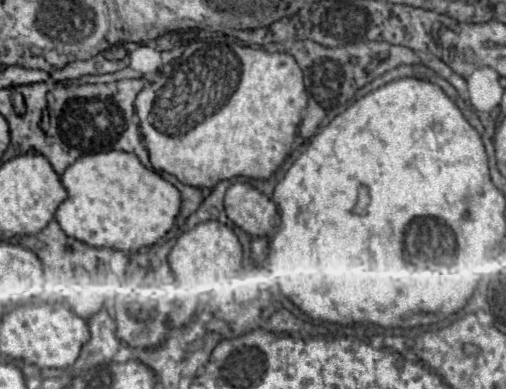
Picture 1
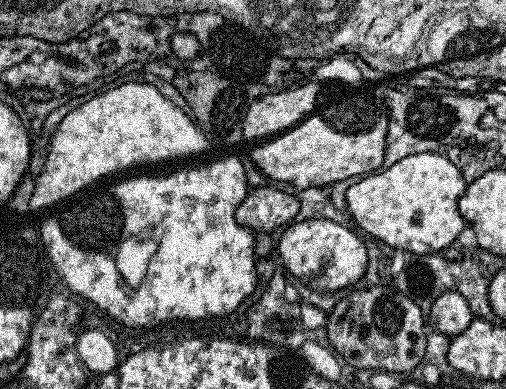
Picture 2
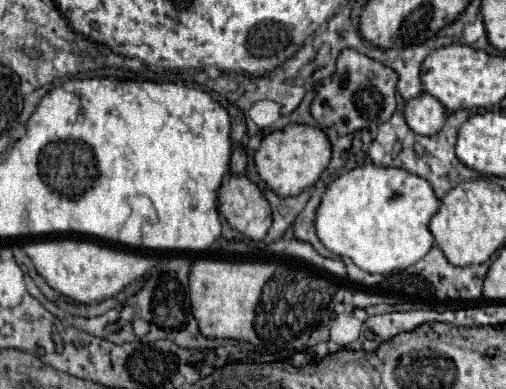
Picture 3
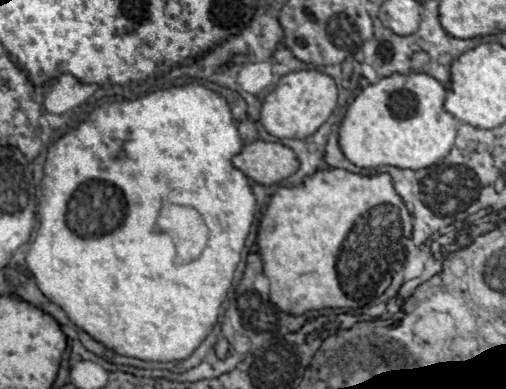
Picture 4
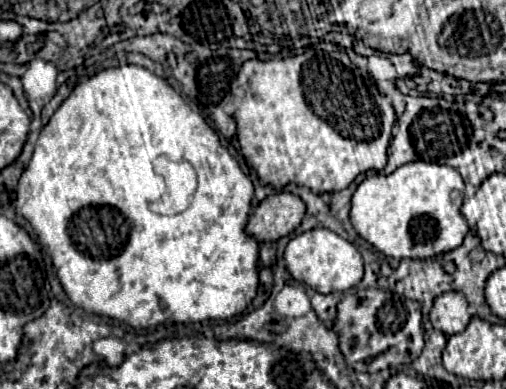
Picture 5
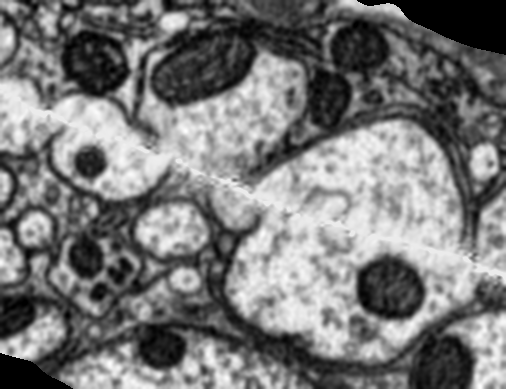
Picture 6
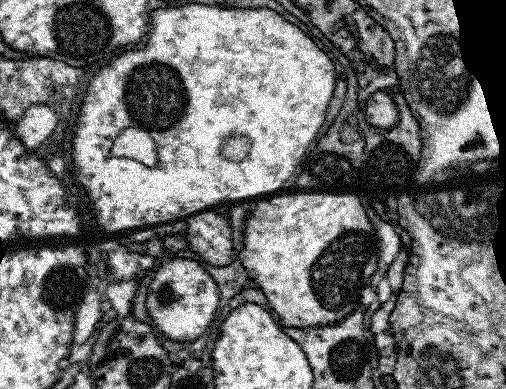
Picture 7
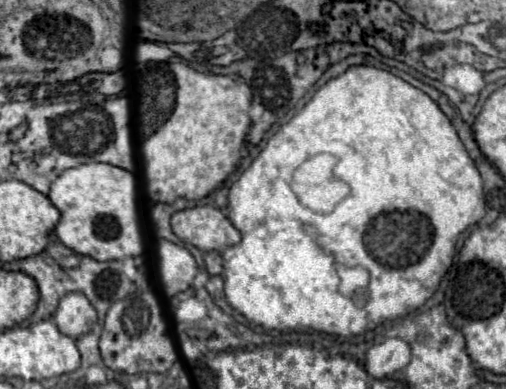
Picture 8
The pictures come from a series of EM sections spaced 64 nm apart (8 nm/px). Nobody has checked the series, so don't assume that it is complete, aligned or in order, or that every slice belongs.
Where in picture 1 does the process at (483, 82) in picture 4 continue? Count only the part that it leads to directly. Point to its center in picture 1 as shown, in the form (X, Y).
(23, 195)

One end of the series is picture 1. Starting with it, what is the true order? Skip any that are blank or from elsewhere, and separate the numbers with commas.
1, 3, 6, 5, 4, 8, 2, 7

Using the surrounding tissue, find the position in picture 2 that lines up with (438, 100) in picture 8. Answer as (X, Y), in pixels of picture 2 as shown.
(63, 113)

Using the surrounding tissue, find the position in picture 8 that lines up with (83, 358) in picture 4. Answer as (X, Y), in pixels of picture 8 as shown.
(460, 99)

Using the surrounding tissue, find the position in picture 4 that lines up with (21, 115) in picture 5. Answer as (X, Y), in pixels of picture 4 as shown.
(62, 347)

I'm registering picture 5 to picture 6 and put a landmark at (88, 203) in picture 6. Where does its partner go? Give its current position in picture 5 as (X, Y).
(409, 264)

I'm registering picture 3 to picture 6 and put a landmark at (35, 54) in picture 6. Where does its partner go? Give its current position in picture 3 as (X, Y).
(463, 286)

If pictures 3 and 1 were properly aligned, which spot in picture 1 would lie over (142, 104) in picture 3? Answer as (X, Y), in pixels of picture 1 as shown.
(365, 301)

